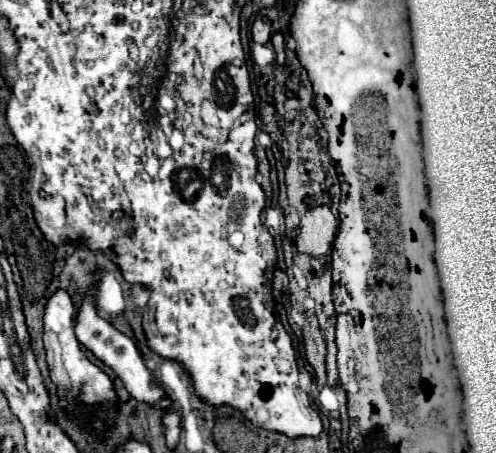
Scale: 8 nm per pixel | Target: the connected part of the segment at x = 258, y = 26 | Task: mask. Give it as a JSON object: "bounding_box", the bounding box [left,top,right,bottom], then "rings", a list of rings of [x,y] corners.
{"bounding_box":[251,16,271,44],"rings":[[[256,16],[251,30],[252,40],[256,44],[268,44],[270,42],[271,21],[266,16]]]}

